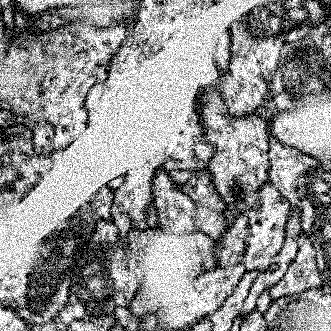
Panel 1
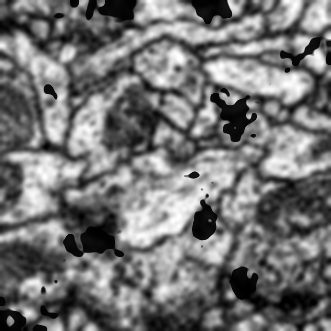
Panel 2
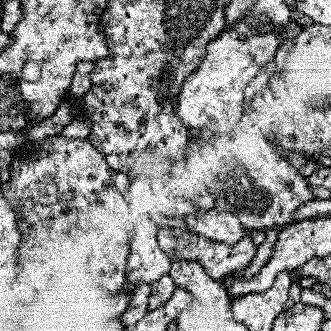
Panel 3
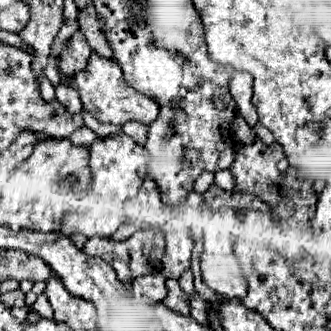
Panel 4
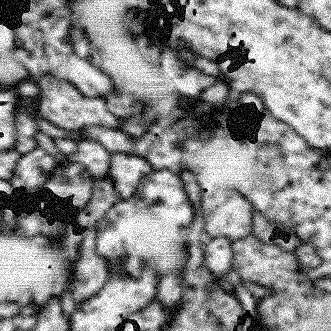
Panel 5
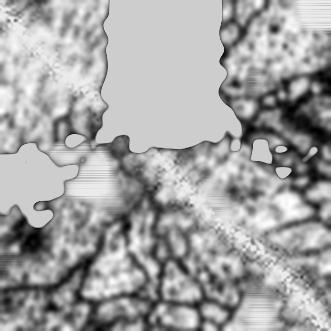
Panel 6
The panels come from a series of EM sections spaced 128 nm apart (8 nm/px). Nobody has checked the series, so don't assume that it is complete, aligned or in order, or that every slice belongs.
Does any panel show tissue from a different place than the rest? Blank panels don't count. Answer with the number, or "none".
none

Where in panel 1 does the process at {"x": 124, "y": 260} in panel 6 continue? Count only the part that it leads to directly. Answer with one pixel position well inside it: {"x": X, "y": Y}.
{"x": 175, "y": 12}

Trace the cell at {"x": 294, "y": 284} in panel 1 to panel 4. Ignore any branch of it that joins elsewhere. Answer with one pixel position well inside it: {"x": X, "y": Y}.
{"x": 80, "y": 316}

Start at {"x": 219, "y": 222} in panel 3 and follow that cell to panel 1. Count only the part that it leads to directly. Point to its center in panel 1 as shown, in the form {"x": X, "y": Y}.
{"x": 210, "y": 223}

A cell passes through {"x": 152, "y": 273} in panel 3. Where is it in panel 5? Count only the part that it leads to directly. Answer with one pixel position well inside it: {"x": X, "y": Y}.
{"x": 94, "y": 157}

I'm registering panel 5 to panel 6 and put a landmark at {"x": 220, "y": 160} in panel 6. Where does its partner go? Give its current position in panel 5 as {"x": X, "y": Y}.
{"x": 171, "y": 215}

